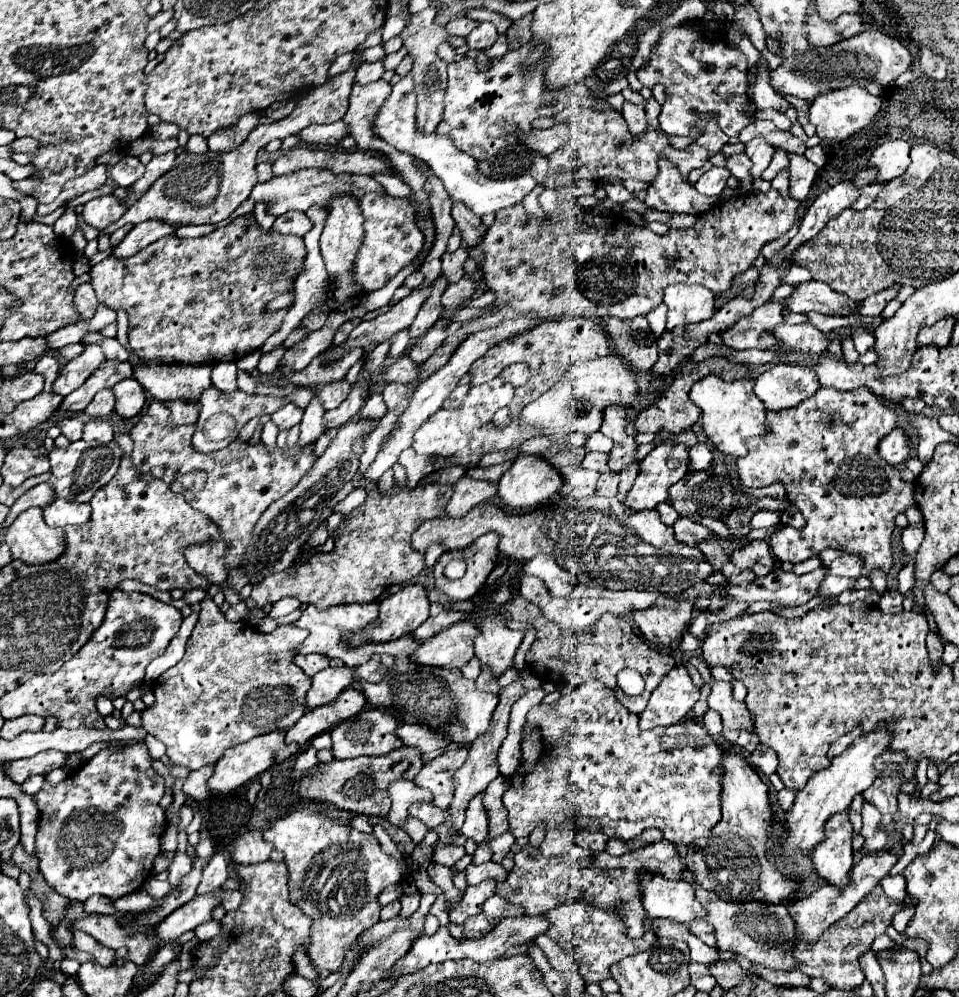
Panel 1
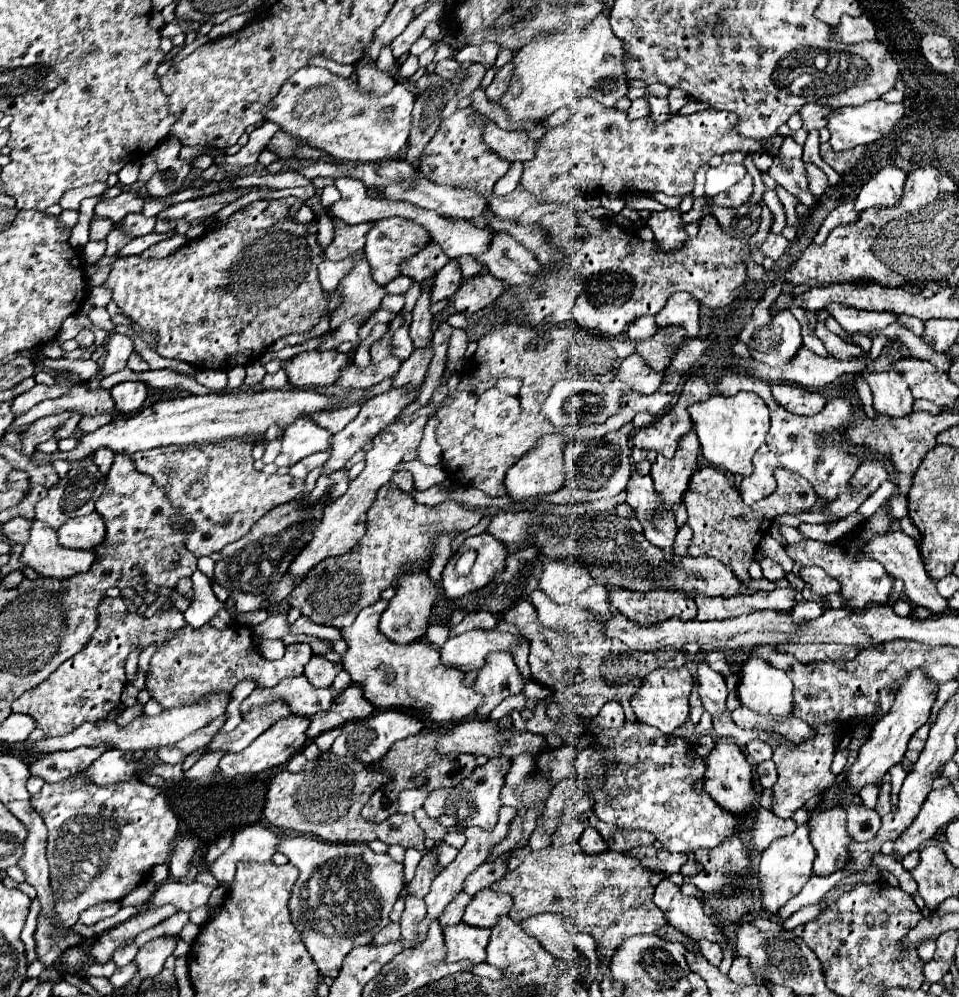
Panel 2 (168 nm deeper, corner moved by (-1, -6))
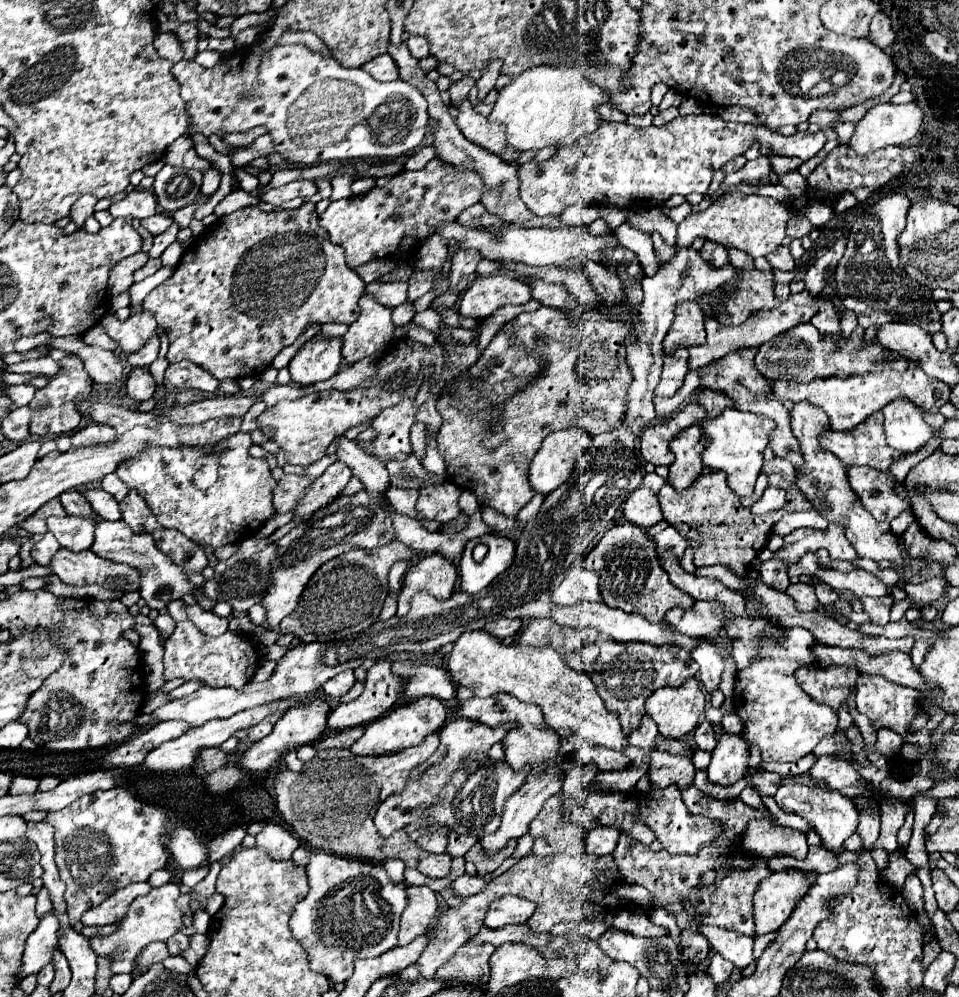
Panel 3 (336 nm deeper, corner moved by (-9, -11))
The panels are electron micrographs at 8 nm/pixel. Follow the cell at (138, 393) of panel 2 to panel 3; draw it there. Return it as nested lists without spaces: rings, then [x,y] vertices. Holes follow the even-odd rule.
[[[133,368],[127,378],[127,396],[137,404],[151,400],[155,392],[155,378],[149,374],[149,368]]]

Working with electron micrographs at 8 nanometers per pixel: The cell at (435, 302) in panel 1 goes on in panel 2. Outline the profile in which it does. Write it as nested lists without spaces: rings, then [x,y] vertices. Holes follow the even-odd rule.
[[[451,259],[435,275],[435,283],[433,283],[433,291],[431,291],[431,301],[441,301],[441,299],[451,297],[457,291],[457,287],[461,285],[461,281],[463,281],[463,277],[461,277],[459,259]]]

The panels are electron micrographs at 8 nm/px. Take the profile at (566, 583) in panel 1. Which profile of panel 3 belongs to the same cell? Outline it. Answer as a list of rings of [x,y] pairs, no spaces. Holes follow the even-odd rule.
[[[581,566],[569,568],[565,580],[551,592],[551,600],[563,606],[577,604],[581,600],[601,600],[599,574]]]

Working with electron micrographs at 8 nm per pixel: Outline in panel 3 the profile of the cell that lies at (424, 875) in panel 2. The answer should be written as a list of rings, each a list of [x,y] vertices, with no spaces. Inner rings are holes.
[[[427,884],[409,886],[407,894],[409,894],[409,906],[403,910],[401,916],[399,946],[405,946],[417,936],[421,936],[431,924],[433,916],[437,914],[437,894]]]

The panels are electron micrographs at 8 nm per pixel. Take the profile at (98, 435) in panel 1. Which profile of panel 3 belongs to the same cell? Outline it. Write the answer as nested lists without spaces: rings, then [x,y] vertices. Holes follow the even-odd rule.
[[[115,472],[103,478],[101,488],[103,488],[105,492],[109,492],[111,496],[115,496],[115,498],[117,498],[117,502],[121,502],[121,500],[127,496],[127,492],[129,492],[127,484],[125,484],[125,482],[121,482],[121,480],[119,480],[119,476],[117,476]]]

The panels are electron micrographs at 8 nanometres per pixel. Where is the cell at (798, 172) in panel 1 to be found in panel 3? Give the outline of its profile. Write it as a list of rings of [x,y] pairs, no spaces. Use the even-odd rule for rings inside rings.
[[[773,156],[771,158],[771,164],[775,166],[775,174],[779,176],[779,178],[783,178],[785,174],[789,174],[789,172],[795,172],[803,162],[801,160],[797,160],[797,158],[783,158],[783,156]]]

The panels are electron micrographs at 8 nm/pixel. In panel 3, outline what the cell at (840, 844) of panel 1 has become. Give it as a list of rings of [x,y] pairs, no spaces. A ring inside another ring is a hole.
[[[789,776],[781,780],[781,786],[775,794],[775,802],[785,810],[785,812],[793,812],[801,818],[805,818],[815,832],[821,836],[821,846],[825,850],[829,850],[831,854],[839,856],[841,852],[845,852],[845,840],[857,830],[857,818],[859,812],[853,806],[853,802],[845,796],[841,796],[835,790],[821,790],[821,788],[809,788],[805,784],[799,782],[797,776]]]

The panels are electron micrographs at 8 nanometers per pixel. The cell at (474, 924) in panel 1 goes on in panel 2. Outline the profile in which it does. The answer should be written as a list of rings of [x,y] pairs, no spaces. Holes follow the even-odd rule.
[[[467,923],[447,925],[443,927],[445,937],[445,961],[471,961],[471,963],[483,963],[485,961],[485,947],[489,943],[491,929],[473,927]]]

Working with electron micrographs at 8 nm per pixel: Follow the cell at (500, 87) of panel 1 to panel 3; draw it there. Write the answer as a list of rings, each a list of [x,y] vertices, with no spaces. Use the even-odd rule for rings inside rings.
[[[435,156],[423,170],[401,170],[383,188],[373,188],[359,198],[341,198],[329,204],[321,214],[321,228],[329,232],[333,244],[345,248],[345,260],[349,268],[357,268],[375,258],[387,258],[395,252],[415,250],[417,240],[425,240],[433,234],[427,226],[429,218],[443,222],[455,220],[457,214],[469,204],[477,204],[485,192],[481,176],[473,170],[461,170],[447,166]]]

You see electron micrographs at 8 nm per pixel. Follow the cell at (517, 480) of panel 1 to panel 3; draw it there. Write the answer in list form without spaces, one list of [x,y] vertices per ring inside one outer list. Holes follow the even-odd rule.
[[[567,428],[549,434],[529,468],[529,484],[547,496],[567,482],[577,458],[591,446],[591,436],[583,428]]]

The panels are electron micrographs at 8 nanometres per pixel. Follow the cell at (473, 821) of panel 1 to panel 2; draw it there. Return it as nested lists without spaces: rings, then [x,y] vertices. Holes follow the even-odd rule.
[[[495,757],[495,759],[489,759],[485,765],[477,765],[473,769],[473,773],[461,781],[461,785],[451,789],[451,793],[445,801],[445,813],[453,815],[457,819],[457,823],[463,827],[477,825],[481,829],[491,831],[497,823],[497,813],[501,809],[499,793],[505,785],[505,775],[507,775],[509,767],[511,767],[511,759],[505,759],[505,757]]]

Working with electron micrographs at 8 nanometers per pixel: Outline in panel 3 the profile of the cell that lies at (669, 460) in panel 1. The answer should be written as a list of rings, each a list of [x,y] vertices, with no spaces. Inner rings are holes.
[[[691,426],[677,434],[677,438],[669,444],[669,448],[675,452],[675,462],[669,466],[667,484],[671,484],[675,490],[685,490],[697,476],[703,472],[701,462],[701,428]]]

